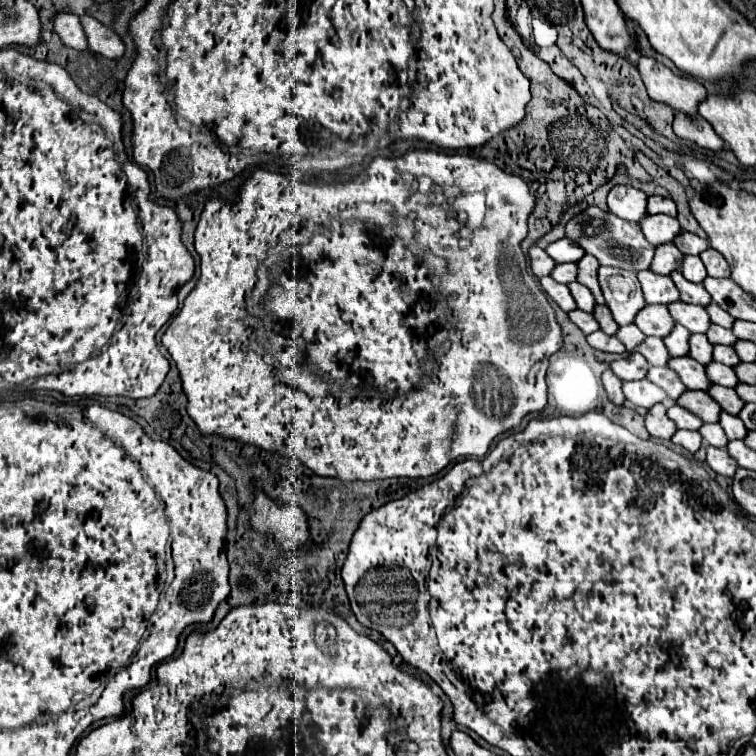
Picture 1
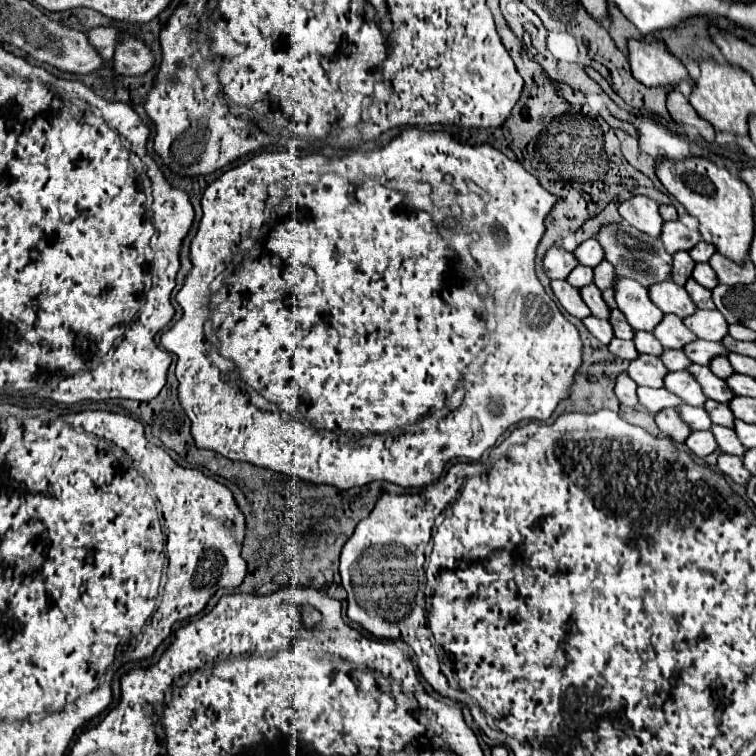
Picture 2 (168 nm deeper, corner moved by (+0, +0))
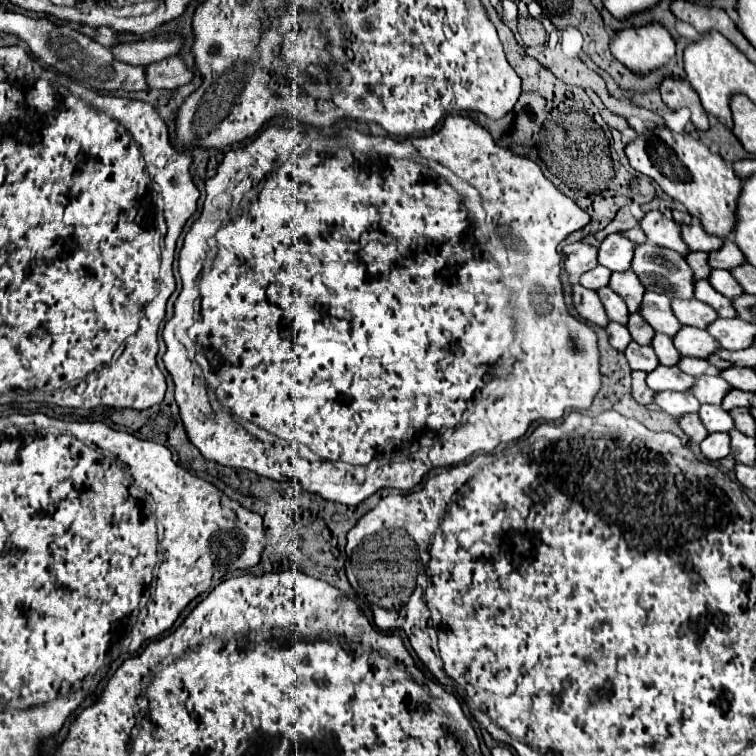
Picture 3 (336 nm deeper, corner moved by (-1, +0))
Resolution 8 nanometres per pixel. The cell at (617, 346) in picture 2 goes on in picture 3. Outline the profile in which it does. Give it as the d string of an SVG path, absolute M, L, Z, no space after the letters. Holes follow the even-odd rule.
M630 343L626 349L624 349L624 355L630 363L632 369L640 369L640 371L654 371L658 367L658 359L656 359L656 353L654 349L648 345L648 347L642 347L638 343Z

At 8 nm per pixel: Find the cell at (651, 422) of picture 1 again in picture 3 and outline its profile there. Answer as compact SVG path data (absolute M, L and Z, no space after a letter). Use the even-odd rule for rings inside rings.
M692 413L692 415L682 415L680 421L678 421L678 425L680 425L680 429L682 429L694 443L700 443L700 441L708 435L708 431L704 429L704 425L702 425L702 421L698 419L696 413Z

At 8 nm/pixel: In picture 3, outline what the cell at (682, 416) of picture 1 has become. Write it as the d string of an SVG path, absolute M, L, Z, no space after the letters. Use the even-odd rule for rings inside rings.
M702 405L700 411L698 411L698 415L700 415L700 421L704 423L704 427L710 433L730 431L734 427L732 417L720 405Z

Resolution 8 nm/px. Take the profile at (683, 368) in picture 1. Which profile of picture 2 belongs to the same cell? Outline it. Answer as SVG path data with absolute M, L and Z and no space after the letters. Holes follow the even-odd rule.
M691 365L689 371L695 375L695 379L699 379L701 387L703 387L703 391L705 391L705 395L709 399L721 401L721 403L729 403L735 397L735 393L729 389L729 385L723 379L719 379L717 375L713 375L709 367Z

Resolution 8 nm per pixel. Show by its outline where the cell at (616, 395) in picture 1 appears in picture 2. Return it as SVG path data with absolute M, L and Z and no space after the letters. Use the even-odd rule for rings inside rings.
M621 373L615 383L615 395L623 405L635 407L637 405L637 383L627 373Z

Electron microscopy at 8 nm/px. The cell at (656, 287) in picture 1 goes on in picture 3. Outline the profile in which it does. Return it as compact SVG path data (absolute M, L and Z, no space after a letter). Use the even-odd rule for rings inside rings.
M672 299L672 311L682 325L692 325L698 329L706 329L706 325L718 317L710 305L698 299Z

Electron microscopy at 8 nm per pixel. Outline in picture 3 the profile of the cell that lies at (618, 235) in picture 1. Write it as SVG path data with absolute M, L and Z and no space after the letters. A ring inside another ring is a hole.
M648 241L636 245L630 269L638 275L640 283L648 291L664 293L668 297L692 299L692 271L684 257L672 249L664 249Z

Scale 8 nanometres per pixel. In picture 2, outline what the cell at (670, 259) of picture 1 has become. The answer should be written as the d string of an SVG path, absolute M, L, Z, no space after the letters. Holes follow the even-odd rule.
M679 253L679 255L673 255L673 281L677 285L685 285L687 279L691 277L693 273L693 267L695 267L695 261L691 259L689 253Z

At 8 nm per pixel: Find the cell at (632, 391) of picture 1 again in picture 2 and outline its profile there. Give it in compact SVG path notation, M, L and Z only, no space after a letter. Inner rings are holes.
M639 387L639 389L637 389L637 395L639 395L639 403L645 405L653 415L659 413L661 409L667 409L667 407L679 407L679 405L683 403L681 397L673 395L673 393L667 391L665 387L663 387L663 389Z

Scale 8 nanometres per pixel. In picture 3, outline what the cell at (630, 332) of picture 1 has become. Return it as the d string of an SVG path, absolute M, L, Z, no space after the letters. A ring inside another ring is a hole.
M656 333L652 339L652 349L656 351L656 357L662 365L676 365L680 359L680 353L676 351L676 347L672 345L672 339L668 335L660 335Z

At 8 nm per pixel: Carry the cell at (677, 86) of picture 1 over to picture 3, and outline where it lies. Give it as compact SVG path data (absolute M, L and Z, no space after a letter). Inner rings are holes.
M658 23L614 33L610 49L614 57L636 75L648 75L664 67L676 53L672 35Z

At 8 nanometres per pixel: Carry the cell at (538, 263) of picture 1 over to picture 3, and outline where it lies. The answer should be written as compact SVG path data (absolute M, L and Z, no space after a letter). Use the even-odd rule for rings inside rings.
M572 243L562 249L564 271L570 275L570 279L578 279L582 273L586 273L598 265L596 251L598 251L596 247L586 245L586 243Z

